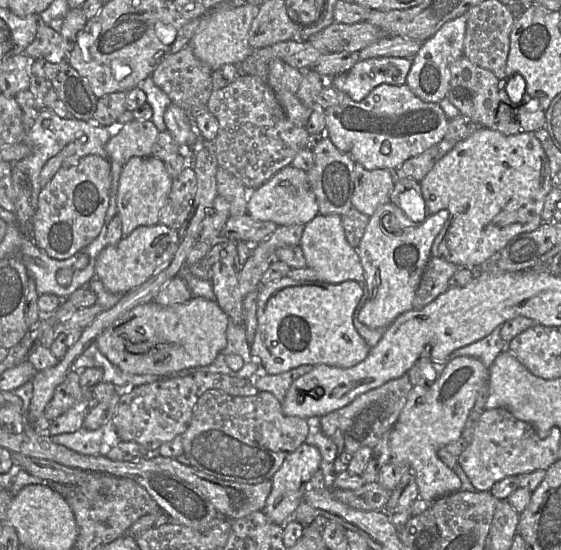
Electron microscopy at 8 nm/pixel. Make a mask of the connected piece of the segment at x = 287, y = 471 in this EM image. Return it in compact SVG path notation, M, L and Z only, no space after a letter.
M307 443L286 456L270 480L272 488L262 510L271 522L284 526L292 518L320 463L318 449Z

